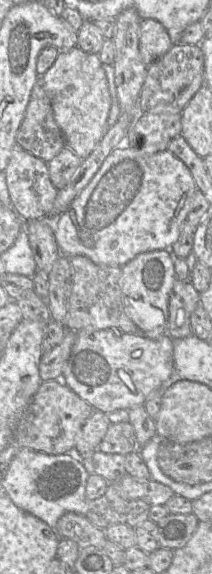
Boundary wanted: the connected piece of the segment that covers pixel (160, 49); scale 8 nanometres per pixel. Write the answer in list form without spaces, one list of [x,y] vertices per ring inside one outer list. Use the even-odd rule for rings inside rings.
[[[140,21],[139,50],[147,66],[162,57],[172,46],[173,42],[166,28],[159,21]]]

